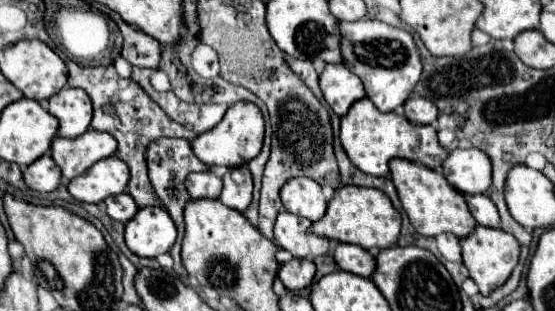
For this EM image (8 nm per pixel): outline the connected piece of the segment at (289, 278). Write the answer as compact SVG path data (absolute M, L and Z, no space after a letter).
M290 259L288 263L282 263L278 269L278 277L282 279L284 287L292 293L308 287L314 279L314 263L308 259Z

